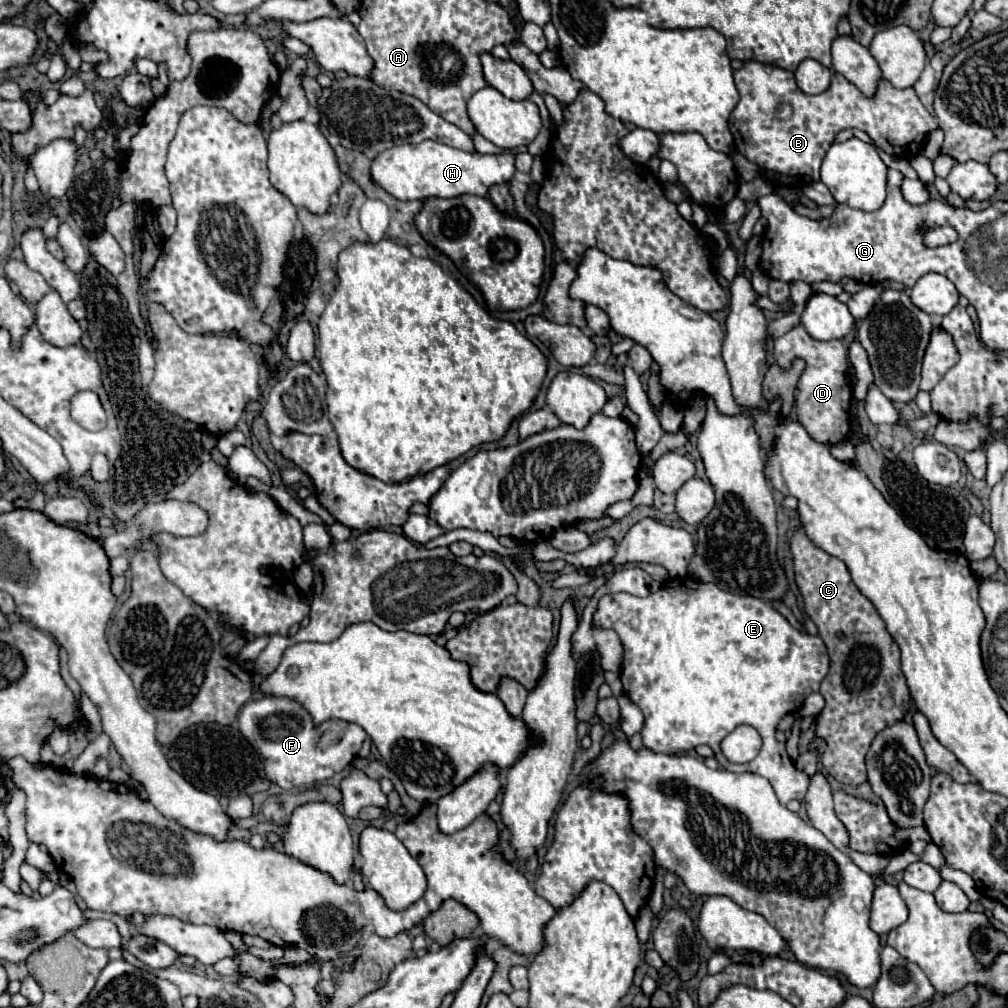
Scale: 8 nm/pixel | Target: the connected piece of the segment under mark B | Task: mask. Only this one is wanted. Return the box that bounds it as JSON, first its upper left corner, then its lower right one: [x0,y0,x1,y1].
[730,61,938,187]

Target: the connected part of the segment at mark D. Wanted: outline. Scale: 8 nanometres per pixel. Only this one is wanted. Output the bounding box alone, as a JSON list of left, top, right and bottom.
[774,323,850,443]

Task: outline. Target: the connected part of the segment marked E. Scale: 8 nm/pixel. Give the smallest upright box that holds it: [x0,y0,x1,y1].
[592,577,830,805]

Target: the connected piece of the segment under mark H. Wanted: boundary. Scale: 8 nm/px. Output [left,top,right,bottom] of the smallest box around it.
[370,141,524,201]

